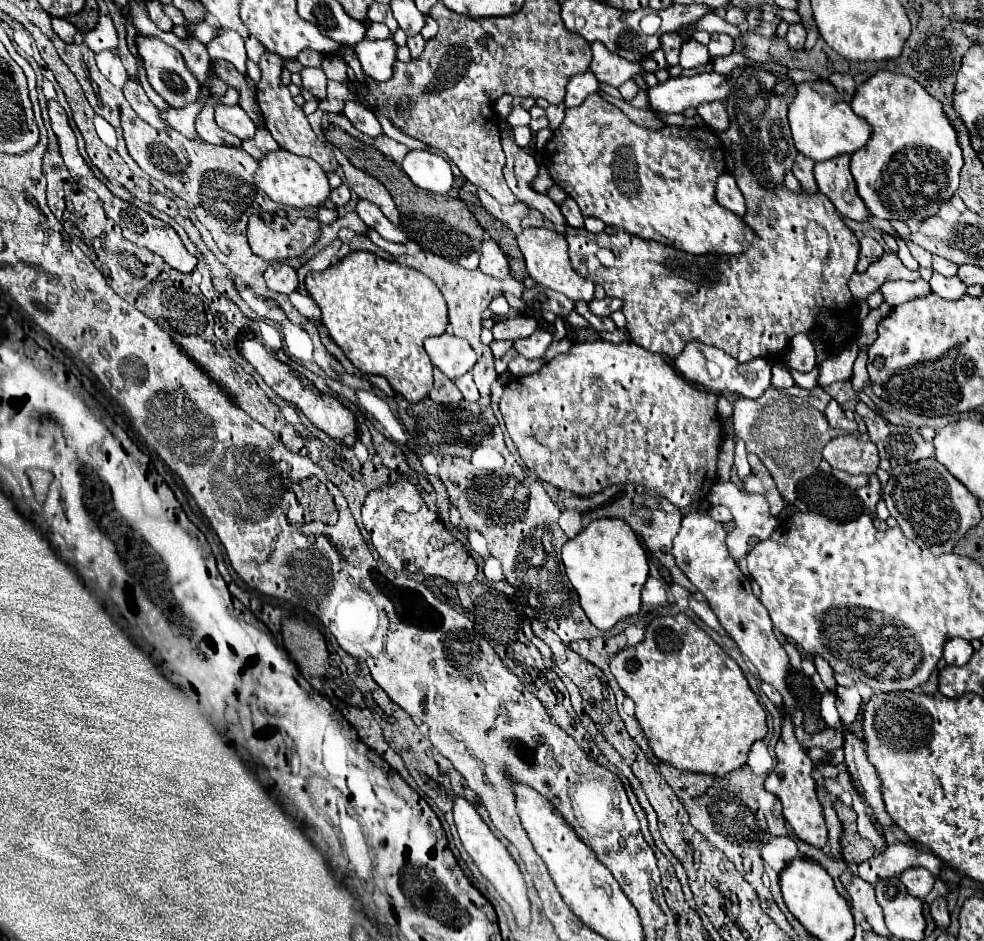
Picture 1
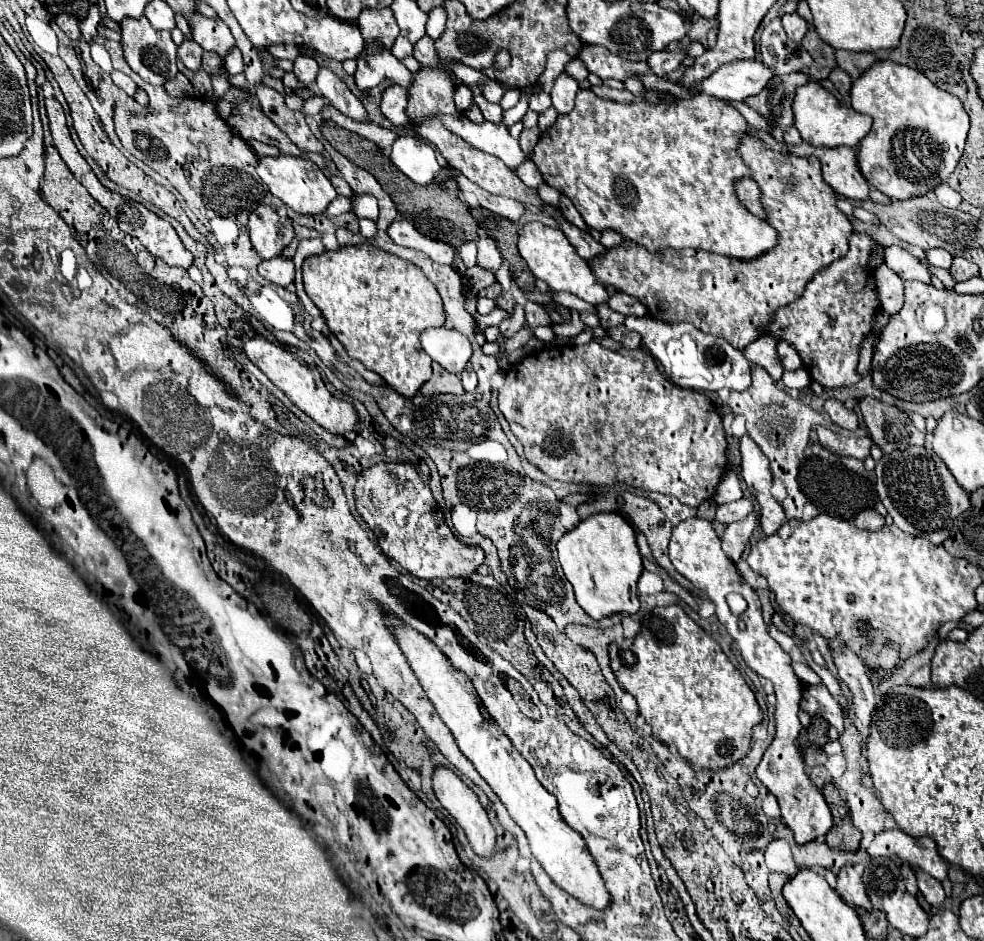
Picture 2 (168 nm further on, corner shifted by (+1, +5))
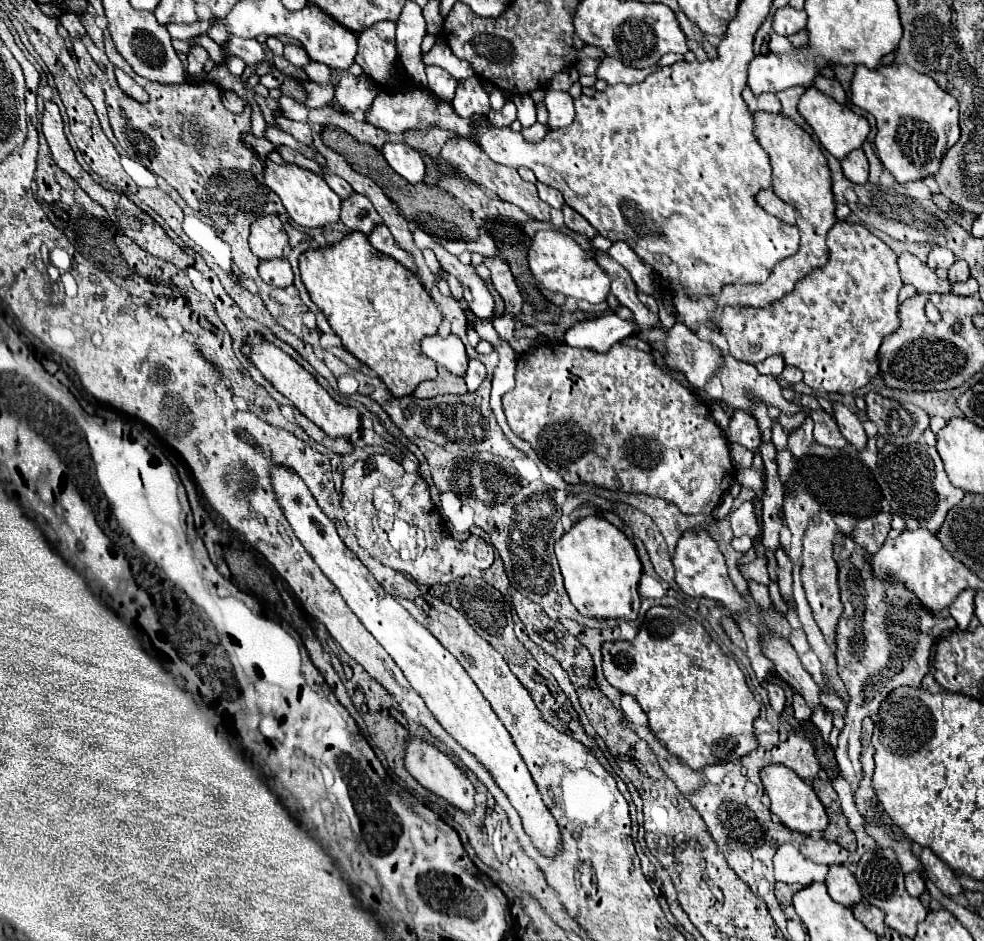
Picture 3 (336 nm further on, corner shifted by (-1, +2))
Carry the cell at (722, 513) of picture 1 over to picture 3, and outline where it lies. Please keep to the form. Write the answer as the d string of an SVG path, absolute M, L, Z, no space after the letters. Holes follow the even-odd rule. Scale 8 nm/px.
M743 502L735 512L731 512L729 520L731 520L731 528L735 536L749 534L751 538L755 538L759 532L757 520L755 520L755 508L751 502Z

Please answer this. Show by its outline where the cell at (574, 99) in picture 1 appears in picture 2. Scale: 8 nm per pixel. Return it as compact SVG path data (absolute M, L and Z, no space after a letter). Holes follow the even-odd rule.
M561 73L555 79L555 85L551 89L551 101L557 113L569 113L573 109L573 101L575 101L575 93L579 91L579 83L571 77L567 77L565 73Z

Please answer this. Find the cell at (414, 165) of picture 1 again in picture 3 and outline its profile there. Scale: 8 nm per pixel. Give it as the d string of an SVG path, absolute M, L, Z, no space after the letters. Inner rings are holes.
M389 142L383 146L381 154L385 156L385 160L389 162L389 166L401 174L405 180L409 180L411 184L423 182L425 176L425 162L421 152L417 152L415 148L411 148L405 142Z

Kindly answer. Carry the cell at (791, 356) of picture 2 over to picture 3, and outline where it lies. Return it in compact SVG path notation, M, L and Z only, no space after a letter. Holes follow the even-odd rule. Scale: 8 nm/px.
M769 356L767 360L763 360L763 362L757 364L757 370L761 374L769 374L769 376L775 376L775 378L781 376L783 368L785 368L785 362L783 362L781 356Z

